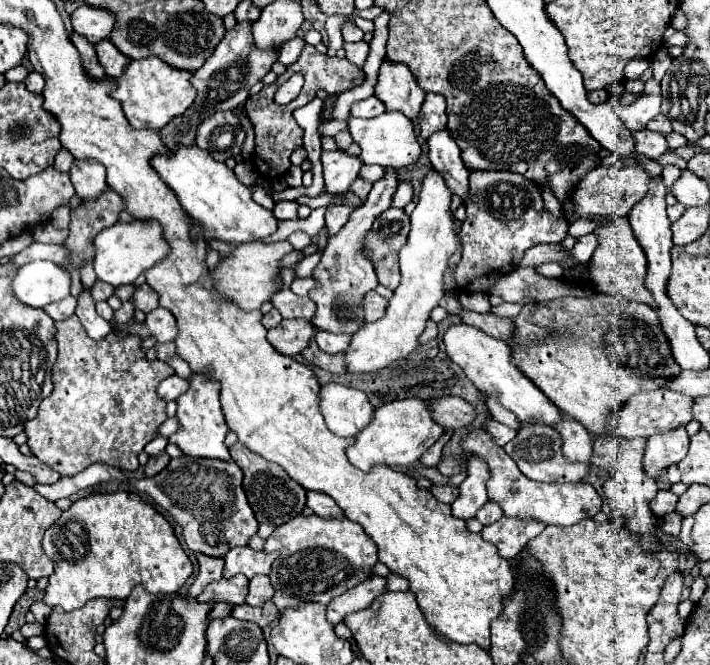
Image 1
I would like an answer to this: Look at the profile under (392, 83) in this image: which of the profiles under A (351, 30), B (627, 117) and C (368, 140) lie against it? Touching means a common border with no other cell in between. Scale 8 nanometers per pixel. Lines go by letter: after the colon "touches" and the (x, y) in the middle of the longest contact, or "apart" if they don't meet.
A: apart
B: apart
C: touches (401, 112)

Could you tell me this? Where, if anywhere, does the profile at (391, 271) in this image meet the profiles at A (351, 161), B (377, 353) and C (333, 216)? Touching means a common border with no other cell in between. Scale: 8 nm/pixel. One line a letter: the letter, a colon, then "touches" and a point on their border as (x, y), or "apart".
A: apart
B: touches (399, 251)
C: apart

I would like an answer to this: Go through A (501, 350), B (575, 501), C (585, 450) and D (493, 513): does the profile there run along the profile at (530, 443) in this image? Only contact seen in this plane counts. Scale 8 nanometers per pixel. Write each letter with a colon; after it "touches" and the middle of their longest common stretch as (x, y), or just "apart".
A: touches (543, 423)
B: touches (532, 478)
C: touches (562, 448)
D: apart

